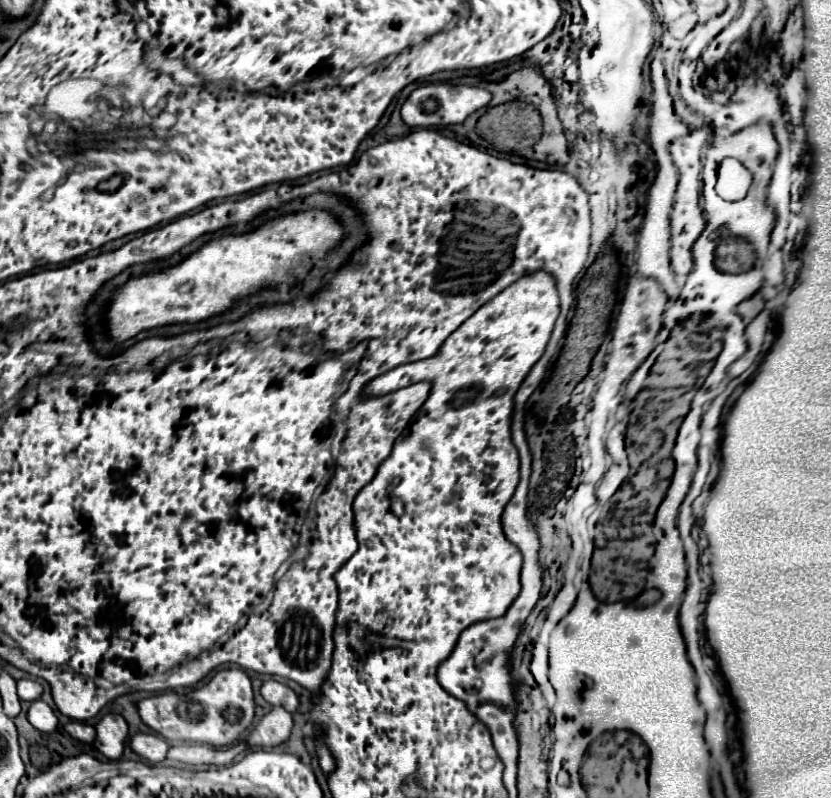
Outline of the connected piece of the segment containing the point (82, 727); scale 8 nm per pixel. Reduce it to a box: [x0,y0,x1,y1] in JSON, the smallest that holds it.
[64,721,94,743]

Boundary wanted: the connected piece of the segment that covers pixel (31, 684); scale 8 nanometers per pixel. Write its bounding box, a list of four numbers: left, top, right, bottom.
[16,679,42,701]

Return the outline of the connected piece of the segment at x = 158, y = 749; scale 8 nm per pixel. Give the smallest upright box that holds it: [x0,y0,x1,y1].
[128,733,168,765]

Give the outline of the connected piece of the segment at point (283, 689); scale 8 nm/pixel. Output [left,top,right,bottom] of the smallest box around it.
[260,681,300,713]

